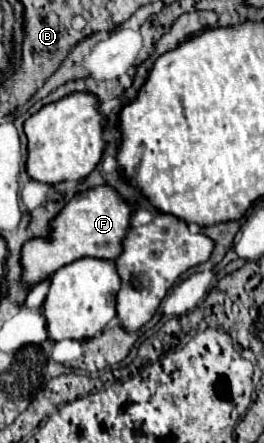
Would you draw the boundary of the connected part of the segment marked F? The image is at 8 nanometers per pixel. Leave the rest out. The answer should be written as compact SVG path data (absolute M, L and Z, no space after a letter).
M103 185L83 193L77 193L49 223L49 231L43 237L33 237L21 247L21 283L33 287L53 275L59 267L69 265L83 257L109 259L113 261L119 255L121 239L129 229L129 217L133 207L119 199L119 195Z

